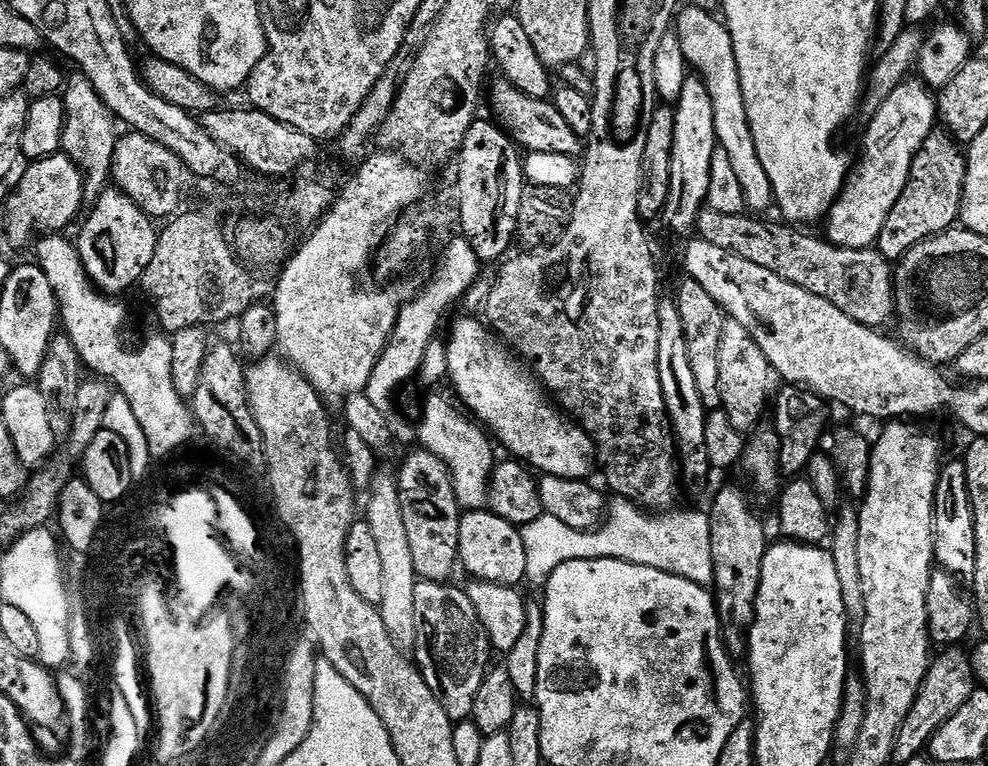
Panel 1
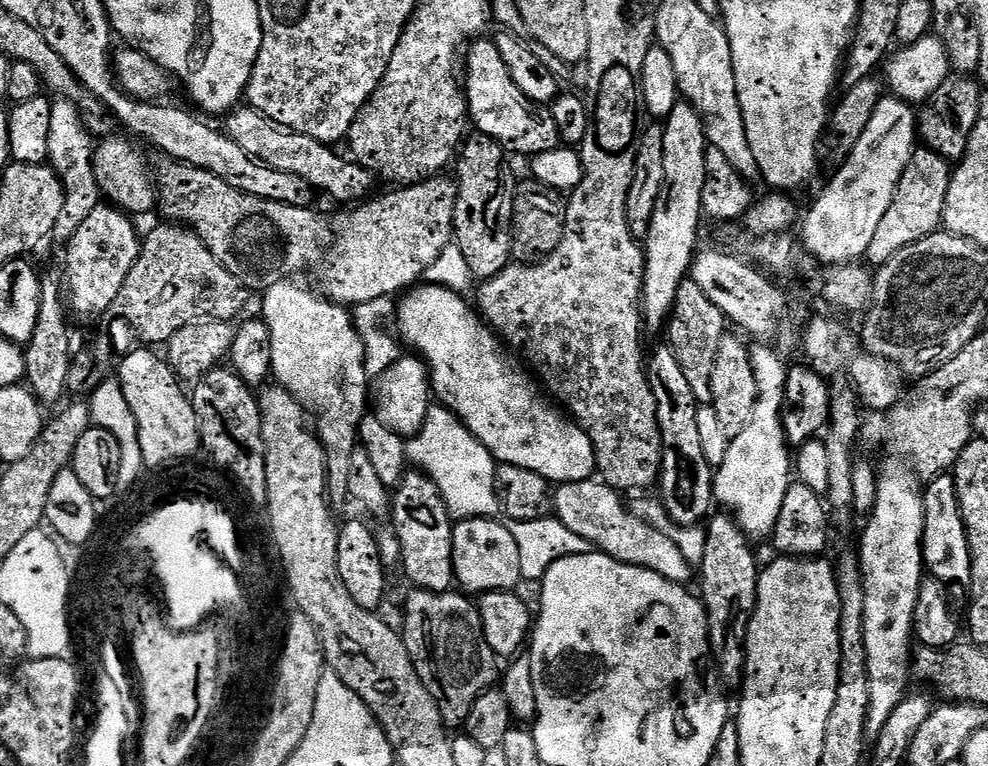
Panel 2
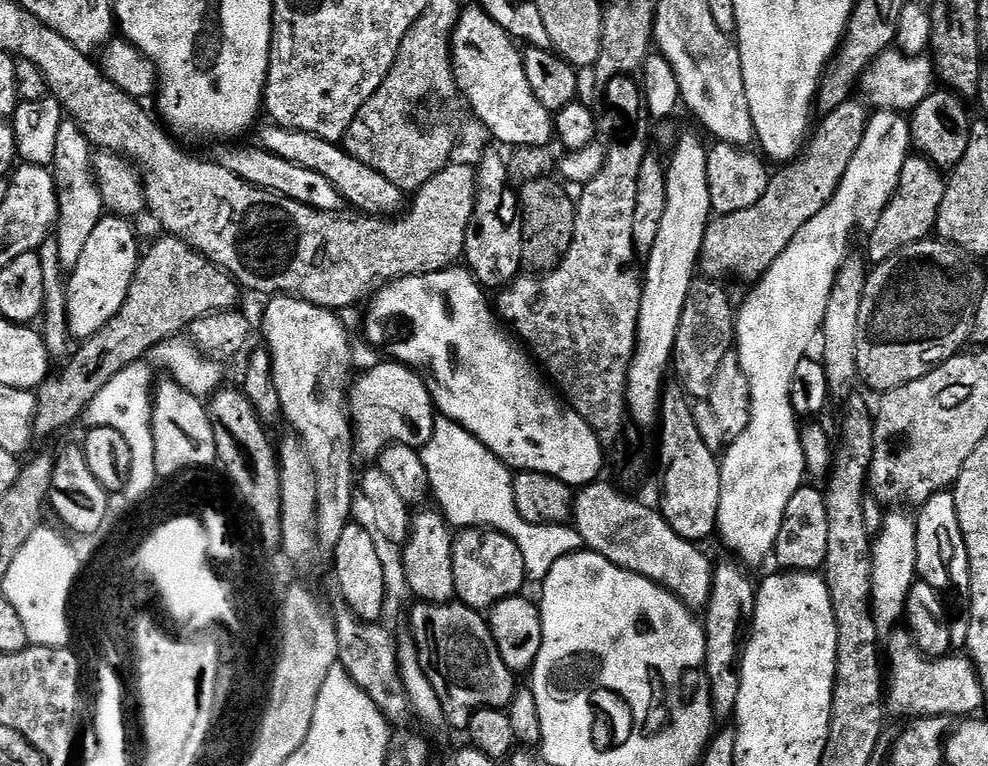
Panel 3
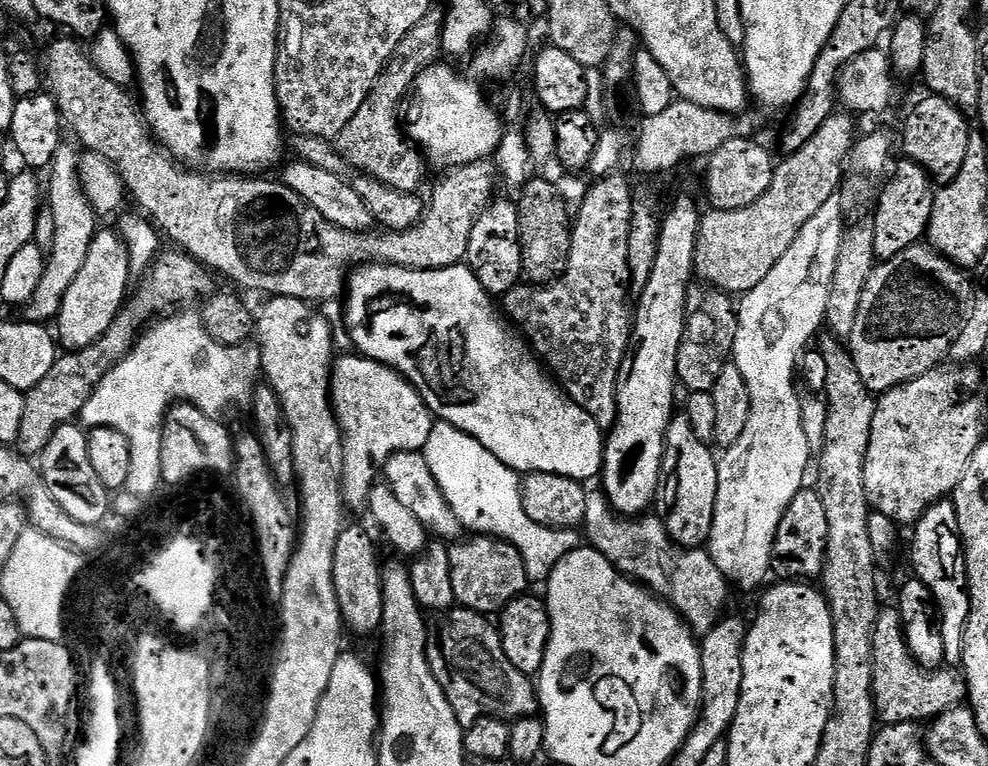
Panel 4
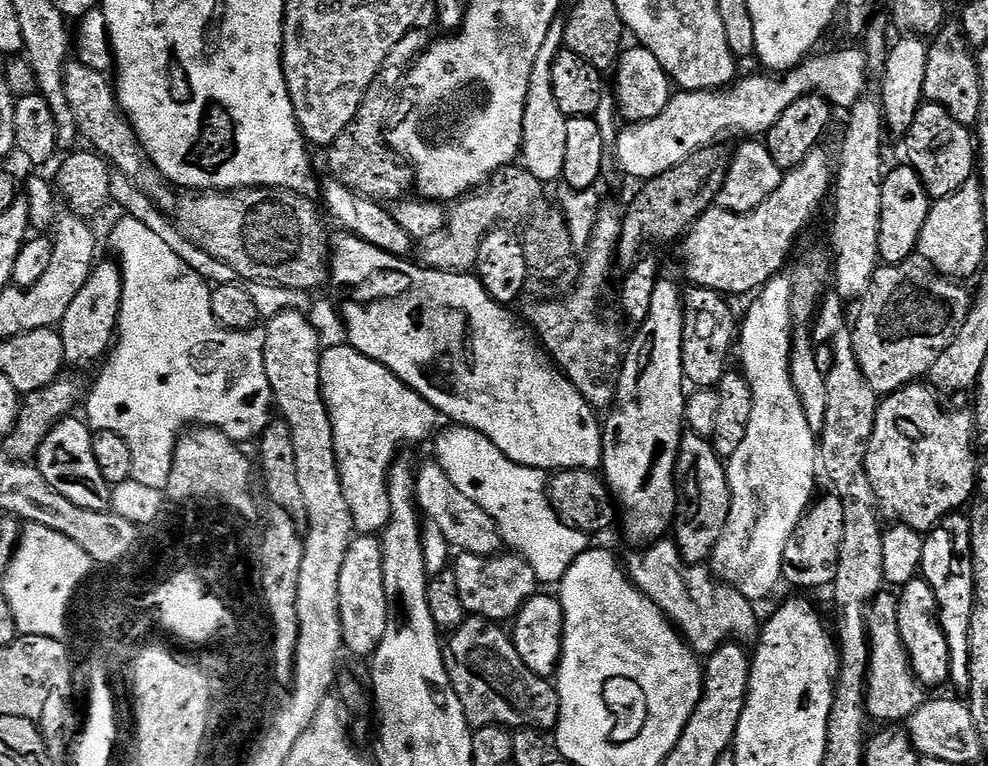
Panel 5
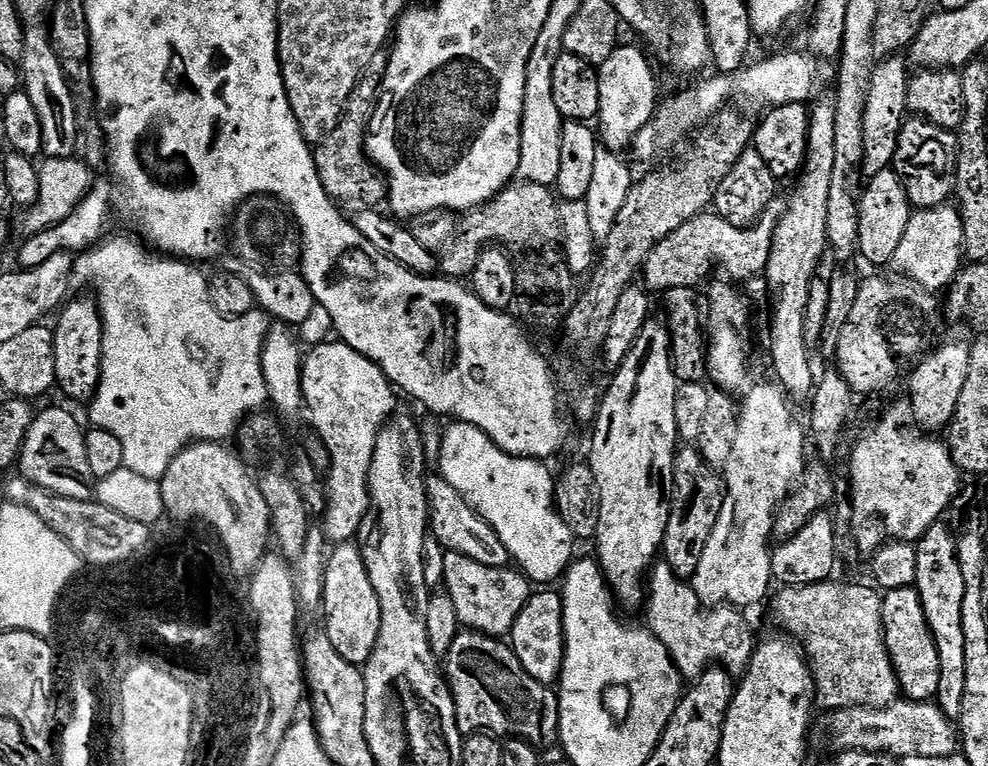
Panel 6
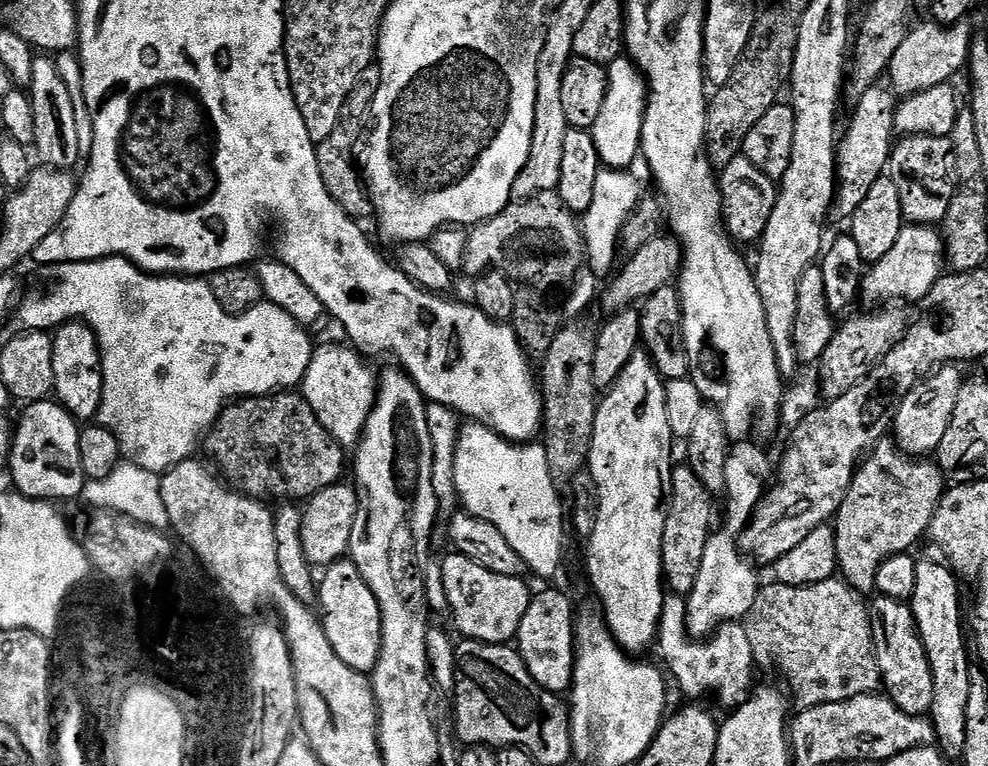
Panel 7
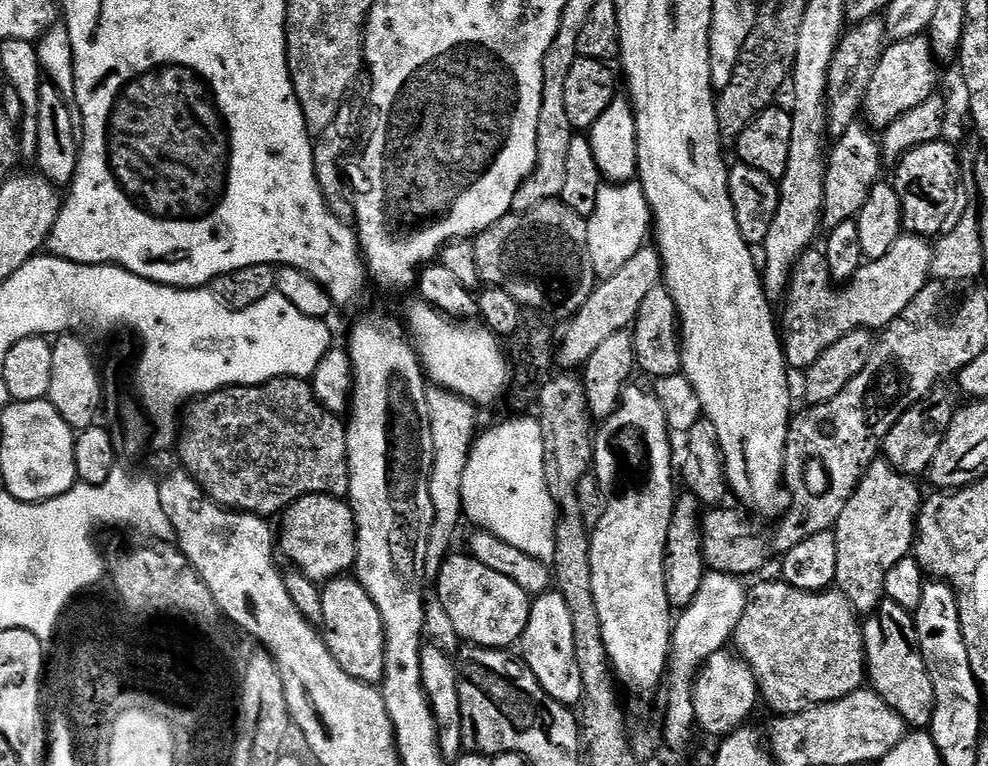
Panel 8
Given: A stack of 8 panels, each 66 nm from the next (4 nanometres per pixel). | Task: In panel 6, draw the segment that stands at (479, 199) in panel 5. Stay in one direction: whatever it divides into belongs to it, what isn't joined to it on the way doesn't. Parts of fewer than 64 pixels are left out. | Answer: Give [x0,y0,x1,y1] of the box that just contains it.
[442,183,561,278]

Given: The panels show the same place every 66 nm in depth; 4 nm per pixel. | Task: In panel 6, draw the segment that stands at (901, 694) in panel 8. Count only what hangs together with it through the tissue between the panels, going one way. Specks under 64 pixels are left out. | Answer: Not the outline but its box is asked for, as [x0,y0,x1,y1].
[882,587,940,701]

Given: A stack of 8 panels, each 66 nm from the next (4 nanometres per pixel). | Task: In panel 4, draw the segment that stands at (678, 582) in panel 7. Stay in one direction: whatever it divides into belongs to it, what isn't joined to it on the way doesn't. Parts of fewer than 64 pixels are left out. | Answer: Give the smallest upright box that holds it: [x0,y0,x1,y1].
[664,414,718,548]

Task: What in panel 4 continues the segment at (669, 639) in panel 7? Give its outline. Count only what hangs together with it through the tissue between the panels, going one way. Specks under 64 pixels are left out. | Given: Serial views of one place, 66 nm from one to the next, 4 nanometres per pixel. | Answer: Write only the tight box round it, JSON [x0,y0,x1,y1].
[582,490,730,633]

